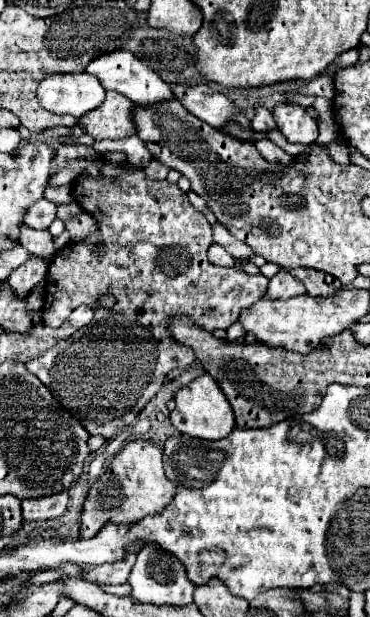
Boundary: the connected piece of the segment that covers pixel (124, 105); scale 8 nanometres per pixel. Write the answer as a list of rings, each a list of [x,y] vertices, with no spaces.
[[[107,92],[107,98],[99,108],[79,118],[79,126],[83,126],[85,132],[95,140],[127,138],[135,134],[135,126],[131,122],[131,106],[133,102],[123,98],[123,94]]]

